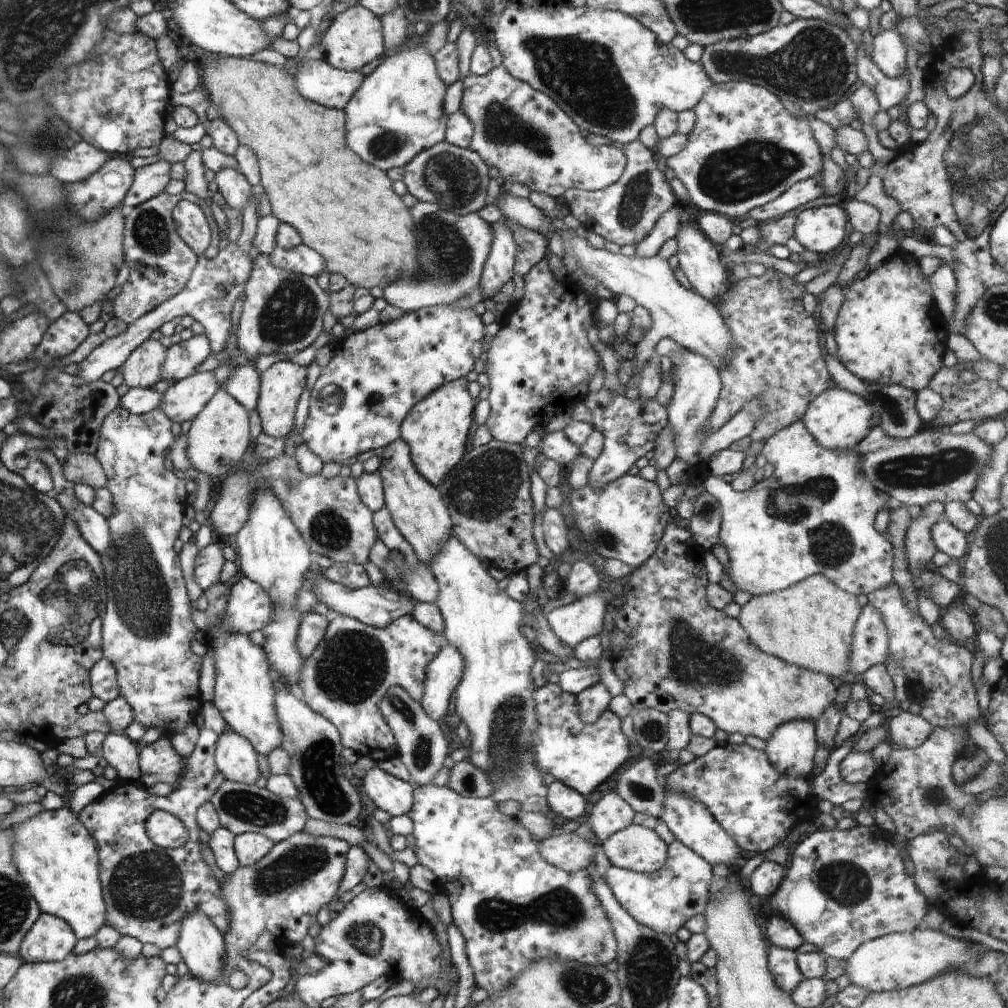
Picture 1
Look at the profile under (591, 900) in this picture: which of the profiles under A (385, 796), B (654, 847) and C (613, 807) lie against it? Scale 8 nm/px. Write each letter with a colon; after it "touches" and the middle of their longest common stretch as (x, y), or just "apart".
A: touches (413, 800)
B: apart
C: apart

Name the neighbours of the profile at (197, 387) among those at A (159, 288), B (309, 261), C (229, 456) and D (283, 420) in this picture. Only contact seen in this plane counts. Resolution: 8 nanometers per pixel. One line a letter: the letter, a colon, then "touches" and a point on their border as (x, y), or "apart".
A: apart
B: apart
C: touches (205, 403)
D: apart

